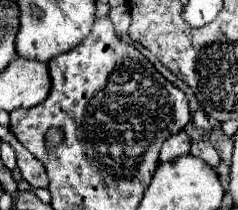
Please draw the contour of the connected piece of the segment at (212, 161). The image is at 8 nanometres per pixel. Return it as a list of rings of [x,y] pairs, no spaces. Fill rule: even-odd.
[[[203,140],[201,142],[193,142],[191,154],[197,156],[197,158],[201,158],[203,162],[207,162],[213,170],[217,170],[217,166],[221,164],[221,158],[219,158],[217,150],[209,142],[203,142]]]

